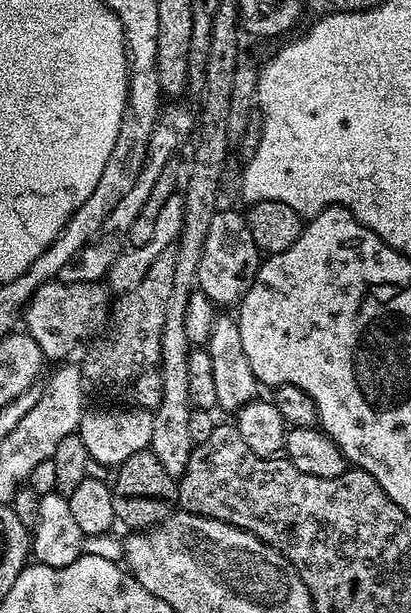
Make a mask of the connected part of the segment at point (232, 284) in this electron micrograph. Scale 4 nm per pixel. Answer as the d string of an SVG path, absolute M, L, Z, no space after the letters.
M219 208L212 219L212 227L208 227L208 239L204 239L197 288L215 306L237 306L242 296L252 287L258 274L259 264L260 251L252 239L252 231L248 227L245 216L234 209Z

